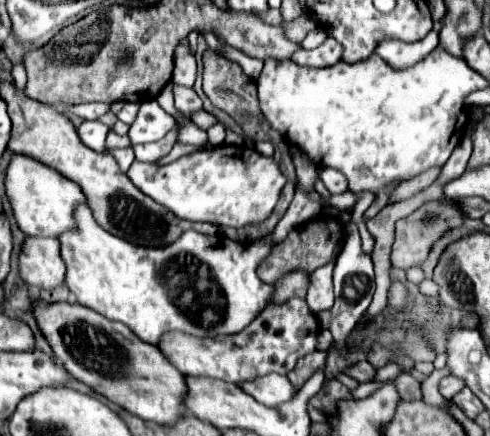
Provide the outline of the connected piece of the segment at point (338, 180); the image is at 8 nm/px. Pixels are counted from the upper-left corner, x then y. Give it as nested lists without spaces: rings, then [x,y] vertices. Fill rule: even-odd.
[[[328,166],[318,168],[318,176],[324,182],[324,186],[328,188],[330,194],[342,194],[348,190],[348,182],[344,174],[338,174],[338,170],[330,170]]]

